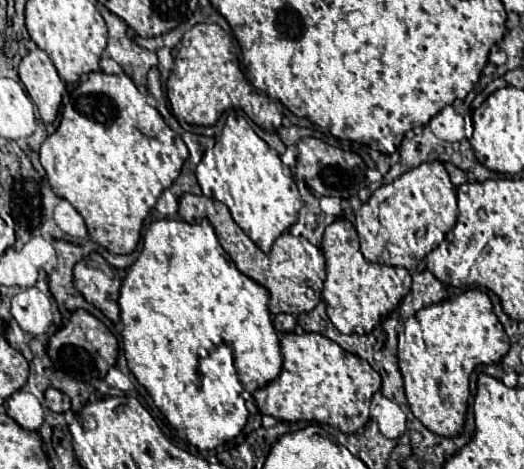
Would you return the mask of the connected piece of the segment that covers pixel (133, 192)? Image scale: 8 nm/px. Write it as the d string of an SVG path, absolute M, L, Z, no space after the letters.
M91 72L91 74L71 92L71 100L69 100L69 104L63 108L59 128L57 128L51 136L47 136L47 140L41 144L41 166L43 166L45 172L47 172L47 180L49 180L51 188L53 188L53 192L55 192L59 198L67 200L67 202L83 216L85 226L87 226L87 232L89 232L89 238L91 238L93 242L97 242L99 246L107 248L107 250L113 252L113 254L131 254L131 252L137 248L139 238L141 238L143 220L149 216L151 208L155 206L155 202L157 202L157 198L163 194L163 190L167 190L167 188L177 180L177 176L179 176L179 172L181 172L181 166L183 166L183 162L185 162L187 158L189 158L189 150L187 150L185 142L181 140L181 136L175 134L175 132L163 122L161 114L159 114L151 104L147 104L145 96L137 90L137 86L131 82L131 78L129 78L127 74Z

